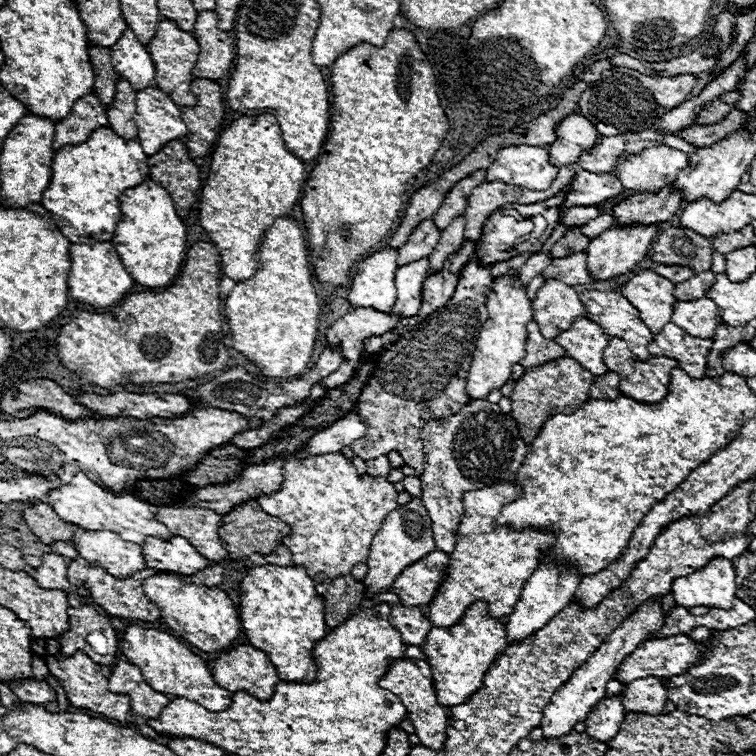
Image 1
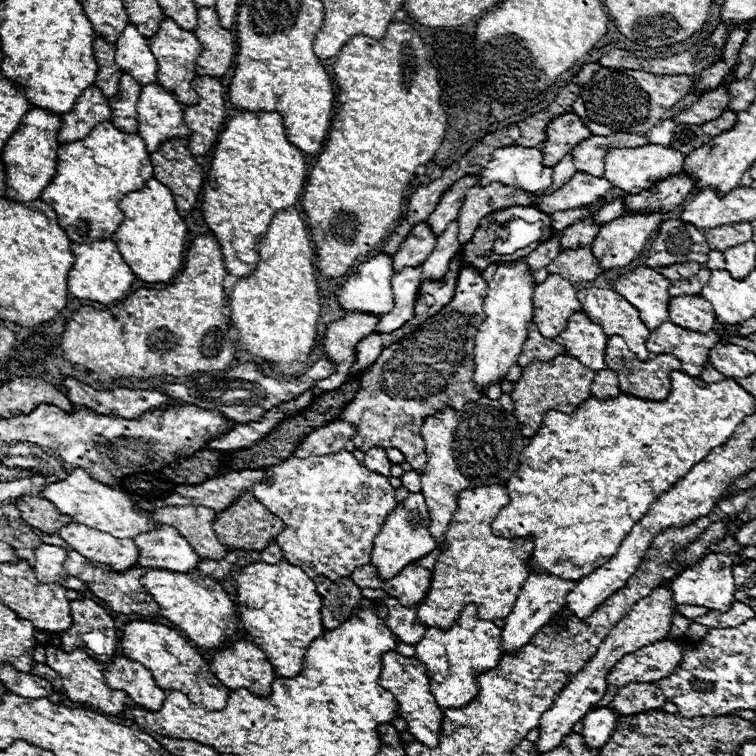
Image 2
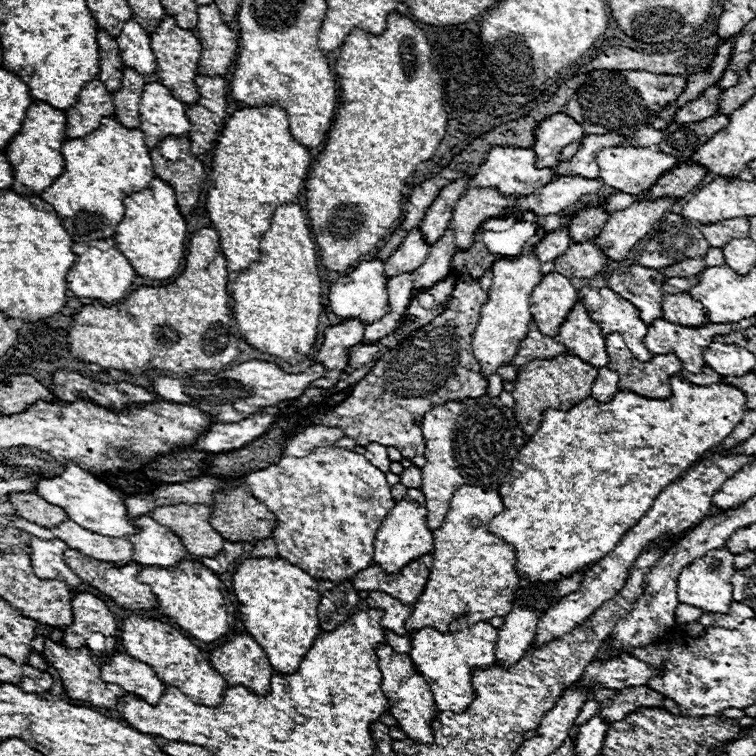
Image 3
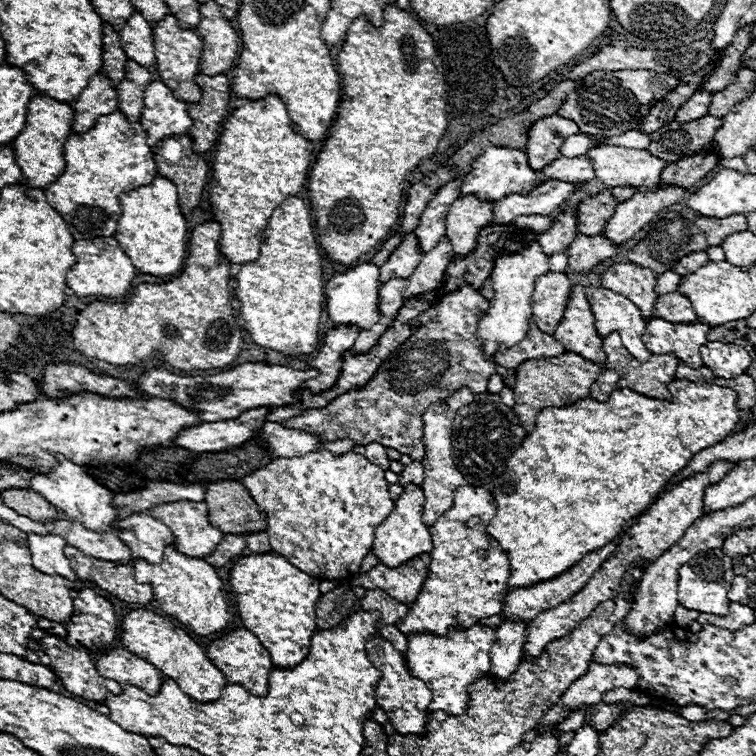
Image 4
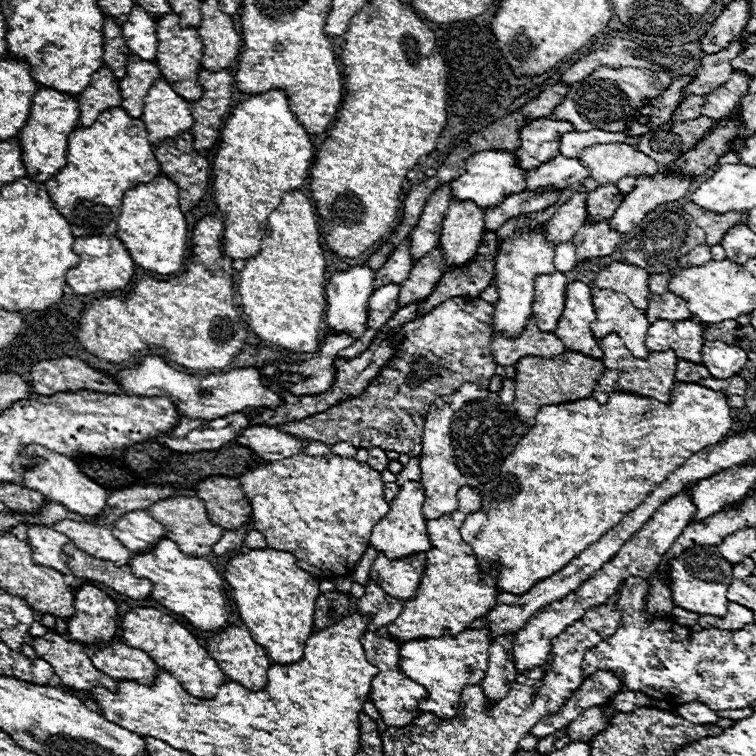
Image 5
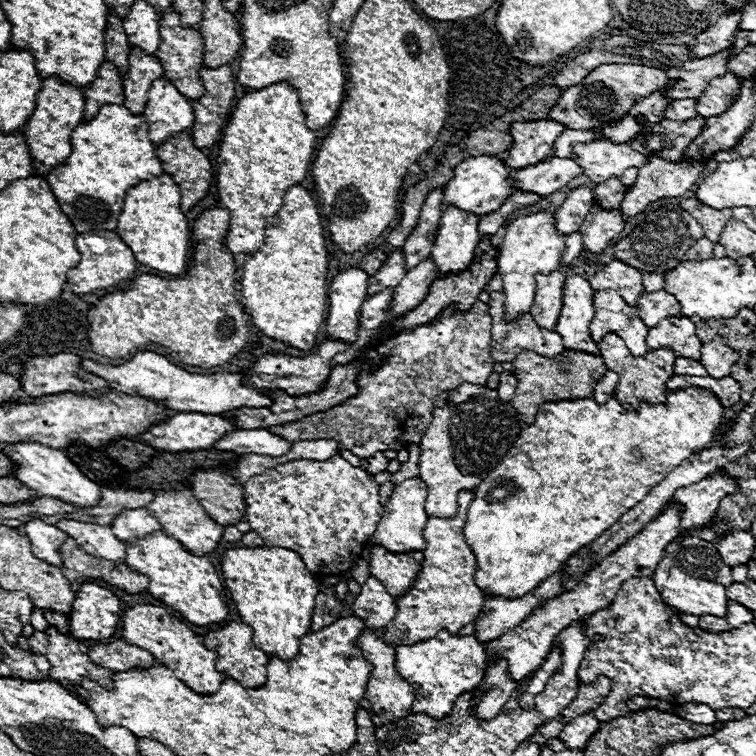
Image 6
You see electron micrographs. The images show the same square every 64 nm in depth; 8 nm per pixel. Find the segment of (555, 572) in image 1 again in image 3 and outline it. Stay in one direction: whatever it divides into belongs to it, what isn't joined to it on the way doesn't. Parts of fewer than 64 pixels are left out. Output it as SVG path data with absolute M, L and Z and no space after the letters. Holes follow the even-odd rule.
M514 606L512 612L504 616L504 624L498 628L498 652L494 652L498 666L512 668L522 654L526 654L540 614L542 612L534 612L532 608Z

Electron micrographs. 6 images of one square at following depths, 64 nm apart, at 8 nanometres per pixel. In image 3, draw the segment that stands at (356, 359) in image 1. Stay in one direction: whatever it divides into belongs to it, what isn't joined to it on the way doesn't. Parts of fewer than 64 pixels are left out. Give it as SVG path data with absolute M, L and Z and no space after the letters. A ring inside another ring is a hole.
M356 318L326 328L324 344L314 360L316 364L322 364L326 368L326 376L322 376L322 380L314 380L314 388L336 386L348 364L348 350L362 340L364 328L366 326Z

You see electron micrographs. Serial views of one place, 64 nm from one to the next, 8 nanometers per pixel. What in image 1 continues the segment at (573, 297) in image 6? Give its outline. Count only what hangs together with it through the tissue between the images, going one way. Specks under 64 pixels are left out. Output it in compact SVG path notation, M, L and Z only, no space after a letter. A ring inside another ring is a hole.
M574 318L572 326L556 336L558 344L566 348L566 356L578 360L584 368L590 368L594 376L600 376L608 372L602 352L608 344L608 336L602 332L602 328L588 318Z

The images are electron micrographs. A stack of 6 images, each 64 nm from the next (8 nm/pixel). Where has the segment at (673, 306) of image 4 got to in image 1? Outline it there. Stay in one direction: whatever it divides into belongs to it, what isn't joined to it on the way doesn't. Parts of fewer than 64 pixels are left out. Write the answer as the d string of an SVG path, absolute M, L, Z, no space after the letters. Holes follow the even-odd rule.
M710 298L698 300L676 300L674 302L674 324L698 338L712 338L714 330L722 324L718 306Z

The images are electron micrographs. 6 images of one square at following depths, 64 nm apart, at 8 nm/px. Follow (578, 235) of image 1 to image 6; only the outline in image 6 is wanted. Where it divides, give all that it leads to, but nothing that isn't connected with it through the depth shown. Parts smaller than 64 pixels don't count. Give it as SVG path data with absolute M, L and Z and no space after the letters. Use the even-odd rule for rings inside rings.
M612 178L612 180L606 180L606 184L598 184L594 192L596 192L594 200L602 204L606 210L612 210L622 204L628 188L620 182L620 178Z

